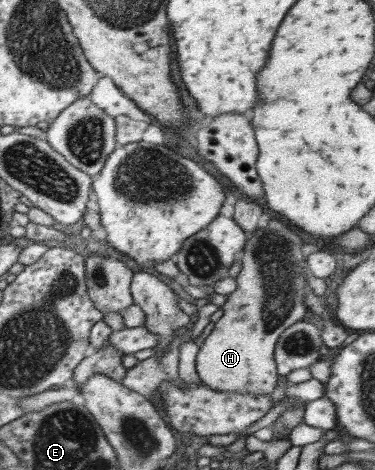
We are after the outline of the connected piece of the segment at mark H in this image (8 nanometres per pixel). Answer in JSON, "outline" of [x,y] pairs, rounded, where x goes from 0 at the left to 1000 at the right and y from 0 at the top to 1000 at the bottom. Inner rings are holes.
{"outline":[[[720,468],[704,489],[683,489],[656,511],[632,551],[640,579],[624,591],[632,611],[605,628],[592,647],[592,670],[571,687],[560,709],[533,728],[520,755],[520,787],[549,821],[581,834],[637,834],[637,838],[717,838],[749,806],[736,791],[728,745],[747,709],[779,687],[795,685],[816,664],[811,647],[813,589],[821,583],[813,553],[800,538],[800,502],[789,502],[747,468]]]}

